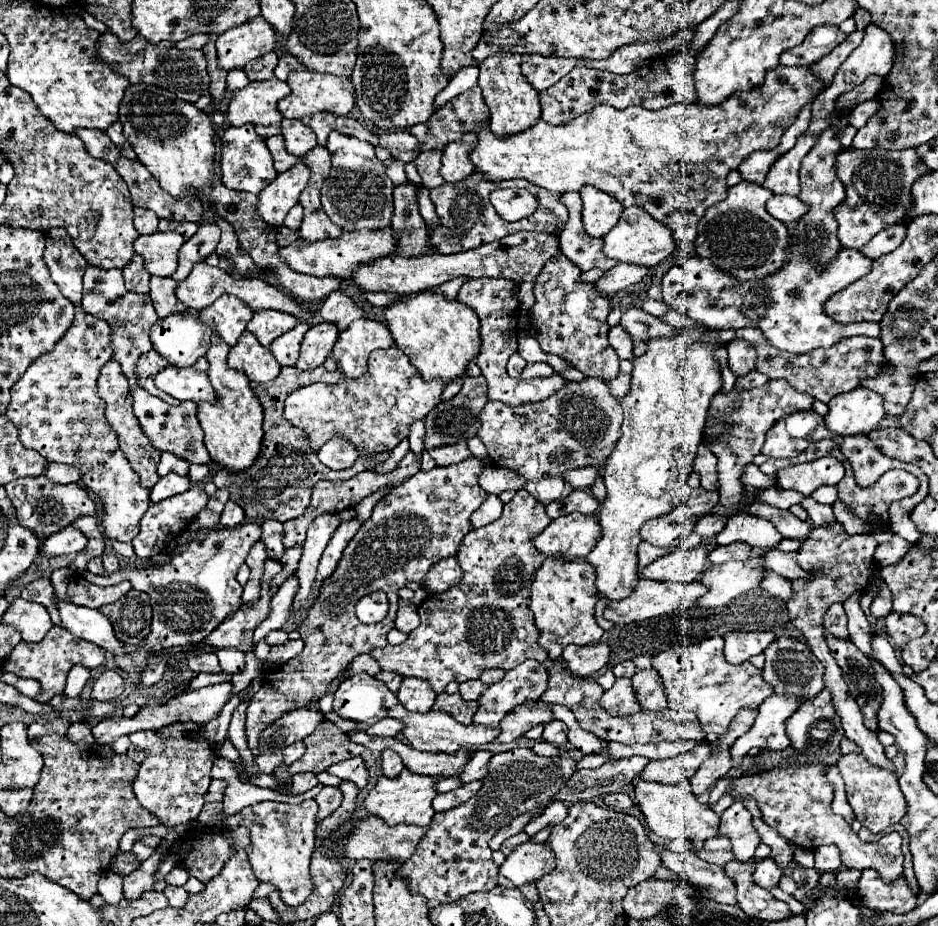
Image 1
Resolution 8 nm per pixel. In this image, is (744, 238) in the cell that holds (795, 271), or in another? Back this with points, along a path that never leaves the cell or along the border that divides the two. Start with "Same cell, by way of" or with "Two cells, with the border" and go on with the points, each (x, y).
Two cells, with the border (736, 280), (740, 282), (761, 280), (781, 272), (781, 269), (788, 265), (791, 260), (790, 246), (795, 243)

